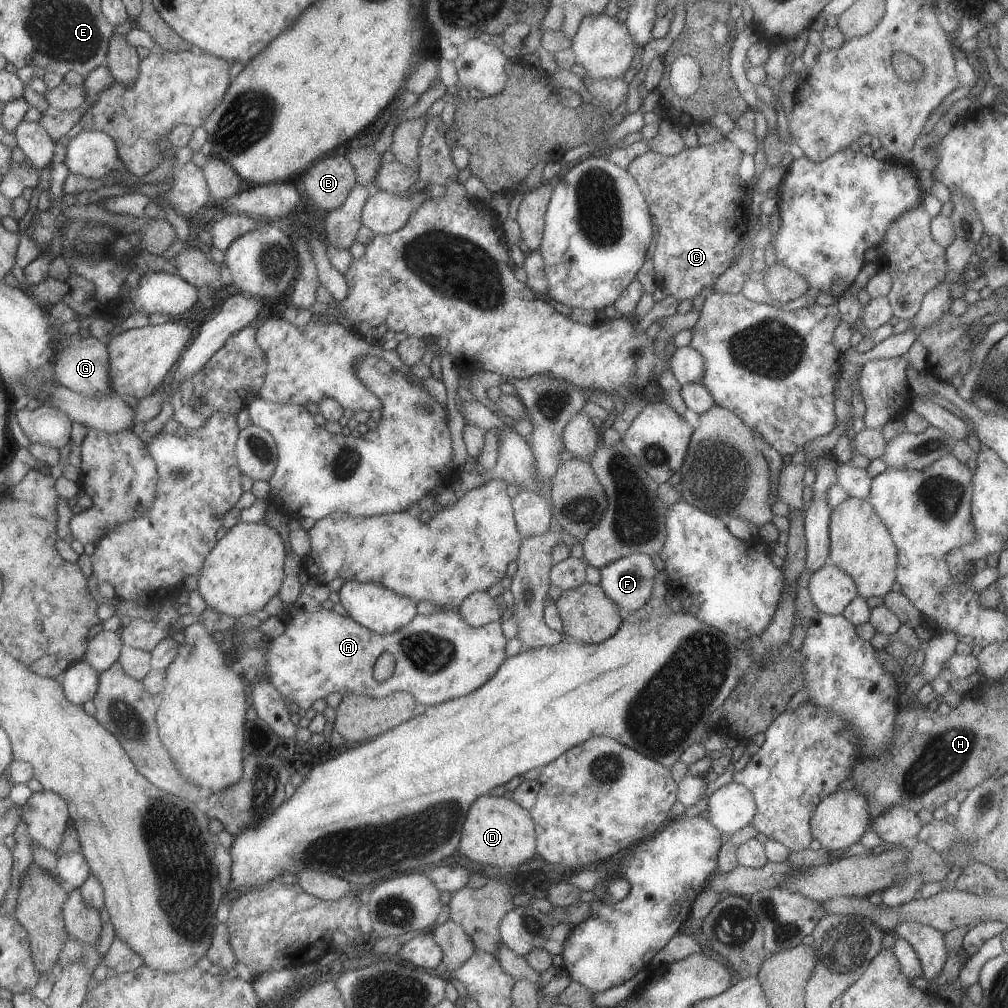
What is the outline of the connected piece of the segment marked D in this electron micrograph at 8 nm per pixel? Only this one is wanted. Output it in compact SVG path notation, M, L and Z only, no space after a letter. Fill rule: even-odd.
M488 793L483 794L471 804L467 812L458 852L464 854L464 856L468 856L470 860L500 868L518 868L518 866L526 864L528 860L530 862L537 860L537 840L534 819L530 811L516 804L513 799L497 797Z

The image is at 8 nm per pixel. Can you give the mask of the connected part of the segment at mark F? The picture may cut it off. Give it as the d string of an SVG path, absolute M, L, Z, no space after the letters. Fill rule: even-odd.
M634 553L603 566L599 585L619 608L637 611L651 599L658 573L652 555Z

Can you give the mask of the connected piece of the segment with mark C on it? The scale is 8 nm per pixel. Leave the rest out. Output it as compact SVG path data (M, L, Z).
M723 139L709 145L684 147L681 153L668 156L648 151L636 157L628 167L646 202L656 230L656 249L650 256L655 266L654 282L659 292L674 295L679 301L696 296L705 298L714 293L716 281L733 264L748 228L748 209L752 190L739 175L739 165L745 152Z

